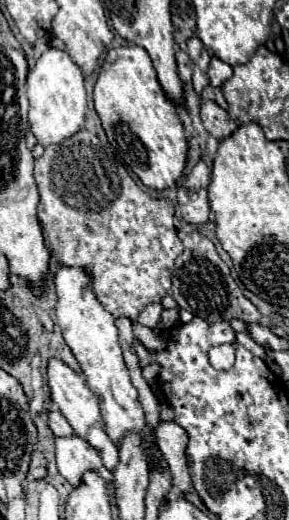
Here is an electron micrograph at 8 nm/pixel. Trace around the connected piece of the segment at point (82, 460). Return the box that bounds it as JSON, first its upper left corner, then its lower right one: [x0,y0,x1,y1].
[55,435,111,485]

